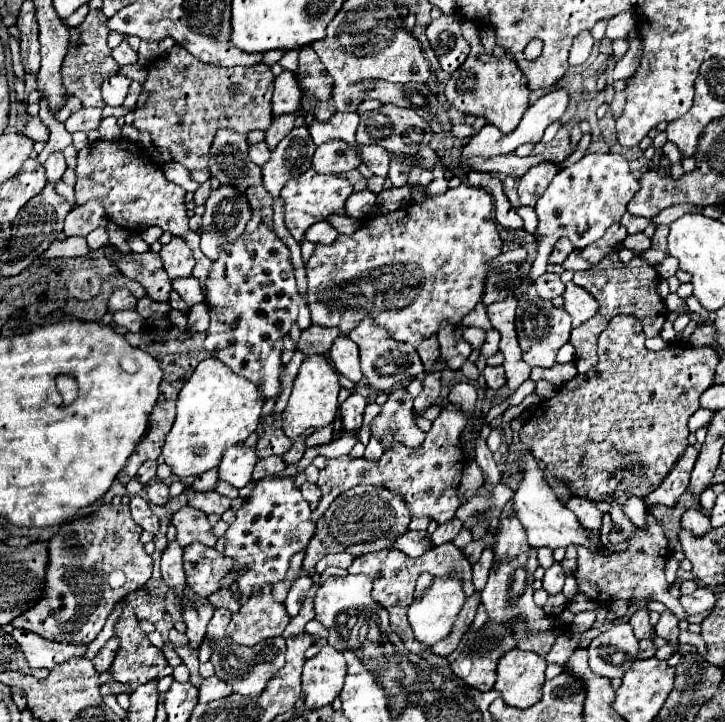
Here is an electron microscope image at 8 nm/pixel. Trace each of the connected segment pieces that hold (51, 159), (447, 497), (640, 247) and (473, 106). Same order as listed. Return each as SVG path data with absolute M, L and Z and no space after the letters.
M54 152L54 154L50 154L50 156L48 156L48 160L44 162L44 166L46 166L46 176L48 176L48 182L56 184L56 182L62 178L64 170L66 170L64 154L62 154L62 152Z
M446 404L444 410L440 412L440 416L434 420L432 424L432 430L426 434L426 440L418 446L418 448L408 448L404 444L396 444L394 448L386 450L382 454L380 460L364 460L364 458L356 458L352 460L350 456L342 456L342 458L334 458L334 460L328 460L326 468L320 470L320 480L318 480L318 486L322 490L322 498L320 498L320 504L318 508L312 512L312 522L318 522L322 518L322 514L328 510L328 506L334 502L334 498L338 498L342 492L358 486L358 484L372 484L372 486L382 486L382 488L388 488L390 492L402 496L402 500L406 502L408 510L410 510L410 516L428 516L430 520L438 522L438 524L444 524L448 520L454 518L454 512L456 508L460 506L458 502L458 486L460 486L460 478L462 478L462 472L464 472L464 465L467 459L465 458L463 451L460 450L460 434L464 430L468 422L468 414L460 412L460 408L456 408L454 404Z
M644 232L628 234L628 236L626 236L626 240L622 242L622 246L630 248L632 252L644 252L644 250L648 250L648 248L650 248L650 244L652 244L652 240L650 240Z
M463 22L461 29L471 50L468 60L448 80L446 98L456 110L468 112L474 116L484 116L488 120L488 124L492 124L492 126L500 128L500 132L508 134L520 124L520 120L528 108L530 90L526 86L524 74L508 54L504 54L502 58L496 58L494 54L486 54L484 46L480 42L479 28L474 22Z

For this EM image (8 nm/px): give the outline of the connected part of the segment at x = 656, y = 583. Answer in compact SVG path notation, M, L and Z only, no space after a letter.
M648 514L648 530L638 528L638 532L630 538L630 548L626 552L614 552L610 556L602 556L586 546L578 546L578 570L576 570L576 582L578 582L578 592L588 594L590 598L598 598L598 602L612 602L616 598L632 600L632 598L642 598L642 600L658 600L680 620L688 618L684 608L680 608L680 600L672 598L668 594L668 582L664 578L664 566L666 566L666 556L668 556L668 540L664 536L662 526Z

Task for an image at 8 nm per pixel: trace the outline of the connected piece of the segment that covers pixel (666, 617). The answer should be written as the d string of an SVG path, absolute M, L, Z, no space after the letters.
M670 610L662 612L660 614L660 622L656 626L656 632L664 640L668 640L670 644L676 644L678 642L678 634L680 634L680 630L678 630L678 618Z

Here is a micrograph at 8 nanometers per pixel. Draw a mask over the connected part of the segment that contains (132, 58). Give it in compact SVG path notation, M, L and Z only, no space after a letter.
M124 40L118 48L112 50L112 56L114 60L120 64L120 66L126 66L126 64L136 64L138 62L138 54L128 46L128 42Z

